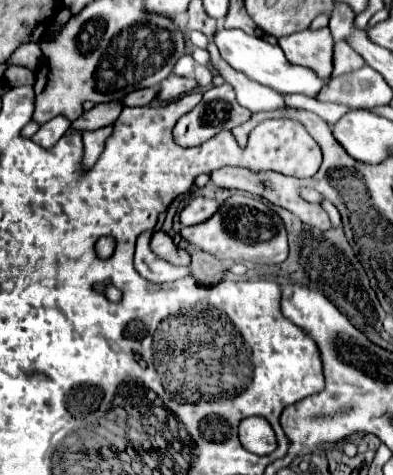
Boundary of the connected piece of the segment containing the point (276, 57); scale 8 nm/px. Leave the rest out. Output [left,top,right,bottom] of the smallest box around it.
[213,27,327,97]

